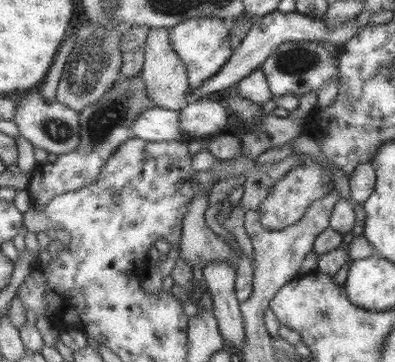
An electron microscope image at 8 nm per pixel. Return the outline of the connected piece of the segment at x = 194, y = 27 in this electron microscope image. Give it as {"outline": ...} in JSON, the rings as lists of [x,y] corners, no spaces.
{"outline":[[[214,16],[193,17],[182,20],[169,27],[169,44],[175,50],[179,60],[185,65],[188,86],[196,90],[207,78],[219,72],[219,68],[231,56],[231,40],[229,40],[230,23]]]}

